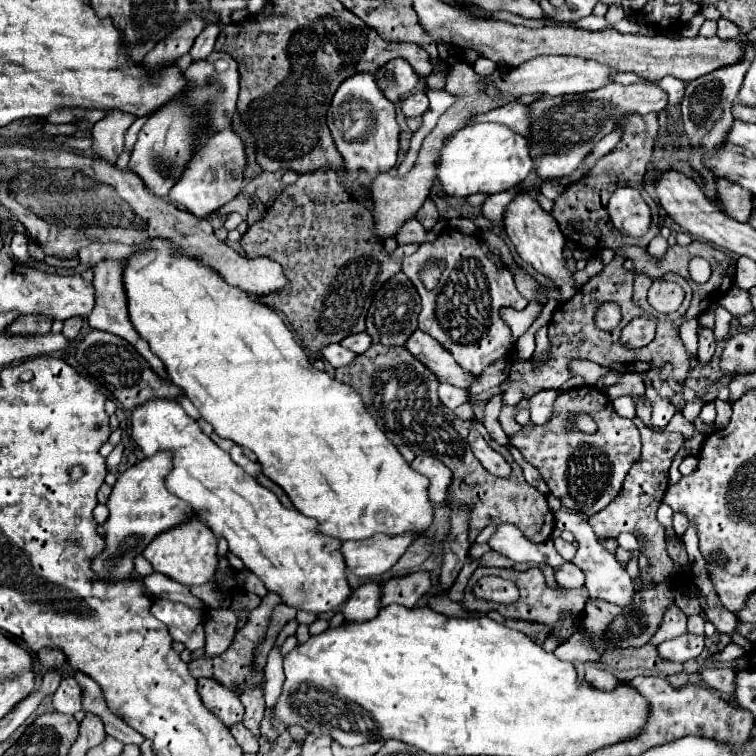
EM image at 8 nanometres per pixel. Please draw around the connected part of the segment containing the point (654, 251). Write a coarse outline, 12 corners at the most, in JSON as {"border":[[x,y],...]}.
{"border":[[662,235],[650,241],[648,253],[654,259],[666,253],[668,243]]}

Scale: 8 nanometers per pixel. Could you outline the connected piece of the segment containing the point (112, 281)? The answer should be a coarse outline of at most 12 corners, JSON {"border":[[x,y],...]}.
{"border":[[94,265],[94,309],[88,325],[132,343],[166,377],[164,363],[128,319],[120,267]]}

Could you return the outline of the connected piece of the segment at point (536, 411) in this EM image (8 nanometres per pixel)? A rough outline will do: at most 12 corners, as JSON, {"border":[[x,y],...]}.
{"border":[[548,389],[530,397],[534,425],[550,421],[560,391]]}

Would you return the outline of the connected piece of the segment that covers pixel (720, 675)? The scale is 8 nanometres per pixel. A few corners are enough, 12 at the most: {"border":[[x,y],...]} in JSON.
{"border":[[706,667],[700,677],[710,689],[732,695],[734,669]]}

